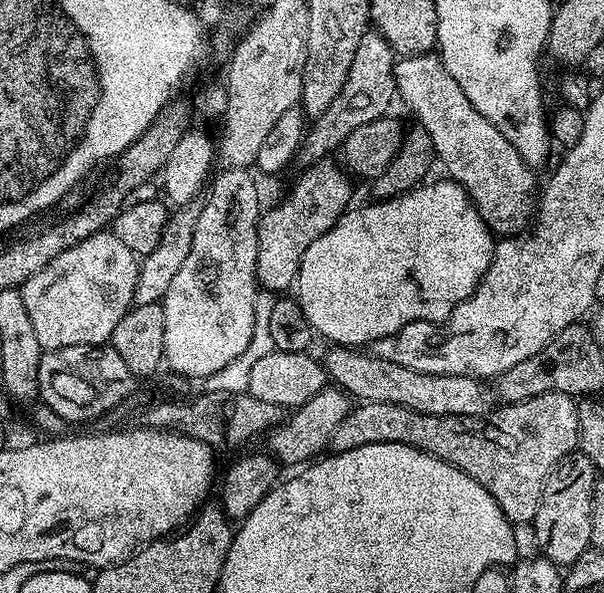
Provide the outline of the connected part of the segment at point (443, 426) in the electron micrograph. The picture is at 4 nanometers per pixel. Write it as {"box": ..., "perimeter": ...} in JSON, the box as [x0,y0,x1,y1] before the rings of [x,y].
{"box":[330,392,577,526],"perimeter":[[[547,392],[529,400],[519,400],[517,404],[497,407],[484,419],[479,416],[435,416],[415,412],[401,404],[360,402],[349,410],[342,422],[338,422],[330,448],[332,452],[358,450],[358,446],[371,444],[405,444],[417,448],[474,478],[474,482],[482,485],[490,498],[498,502],[502,514],[506,514],[513,526],[531,524],[538,514],[538,502],[552,468],[562,457],[577,451],[576,405],[577,401],[571,396]]]}

